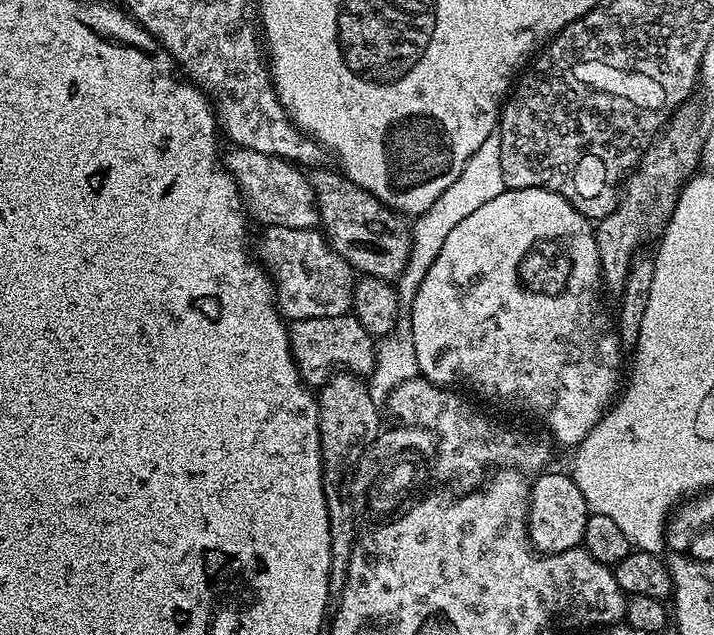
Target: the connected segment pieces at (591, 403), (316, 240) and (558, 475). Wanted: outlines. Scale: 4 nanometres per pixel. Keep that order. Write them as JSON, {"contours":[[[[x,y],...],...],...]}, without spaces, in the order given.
{"contours":[[[[545,188],[505,189],[496,198],[482,204],[473,214],[455,226],[448,233],[440,252],[424,276],[419,288],[411,299],[412,334],[410,341],[417,355],[419,375],[438,384],[441,388],[452,388],[461,380],[469,384],[478,395],[500,408],[509,408],[512,412],[525,412],[528,416],[541,416],[552,431],[551,439],[557,445],[583,445],[585,438],[594,430],[596,424],[609,411],[610,405],[617,399],[622,388],[620,371],[624,368],[624,352],[620,333],[614,327],[614,320],[607,316],[600,300],[602,277],[600,275],[600,248],[597,246],[593,223],[554,191]]],[[[268,226],[263,231],[264,237],[260,240],[261,257],[259,256],[259,259],[271,275],[281,316],[295,322],[306,318],[349,315],[350,309],[353,307],[354,289],[357,287],[358,280],[354,275],[352,265],[332,249],[332,245],[328,243],[323,231],[311,228],[287,228],[286,226],[277,228]]],[[[544,470],[531,481],[530,495],[528,498],[528,537],[532,539],[532,547],[537,552],[549,556],[565,552],[571,548],[578,548],[583,545],[584,535],[586,534],[586,524],[590,515],[590,506],[578,490],[578,482],[575,475],[564,472],[552,472],[553,470]]]]}

